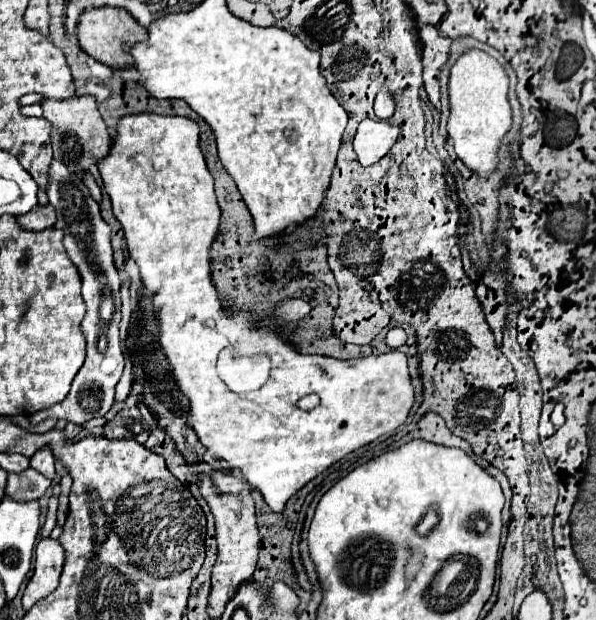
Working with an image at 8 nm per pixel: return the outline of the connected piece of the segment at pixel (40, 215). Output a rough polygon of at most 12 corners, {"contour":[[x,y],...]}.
{"contour":[[50,204],[38,205],[18,217],[26,231],[54,226],[56,212]]}

